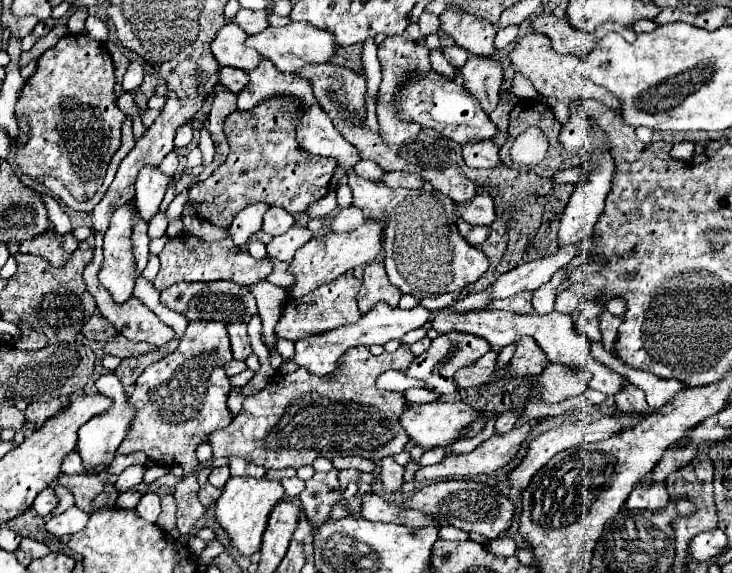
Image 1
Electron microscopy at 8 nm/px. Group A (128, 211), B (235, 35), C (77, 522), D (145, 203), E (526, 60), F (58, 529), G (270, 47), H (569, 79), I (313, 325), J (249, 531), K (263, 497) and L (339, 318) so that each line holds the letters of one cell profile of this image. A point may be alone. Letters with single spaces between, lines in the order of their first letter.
A
B
C F
D
E H
G
I L
J K

